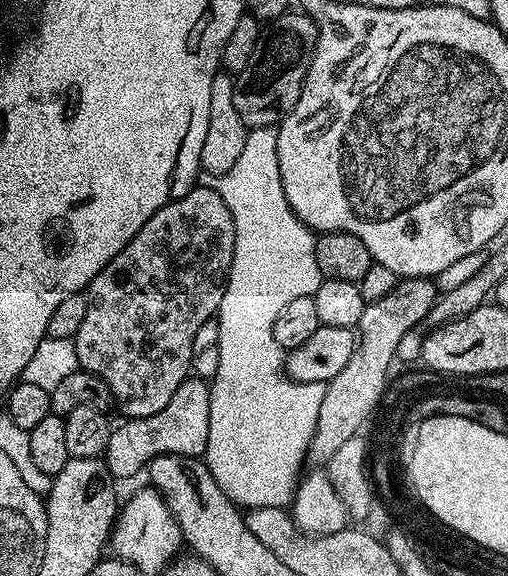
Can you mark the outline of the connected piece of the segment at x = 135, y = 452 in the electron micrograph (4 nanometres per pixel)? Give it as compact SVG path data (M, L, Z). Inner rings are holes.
M188 376L185 381L173 392L173 400L161 408L161 412L153 412L153 416L144 418L129 418L119 423L112 429L107 445L105 461L112 478L122 480L131 478L134 474L144 473L145 467L162 454L180 454L183 458L197 458L207 453L207 441L209 440L209 404L211 403L210 385L196 376Z

